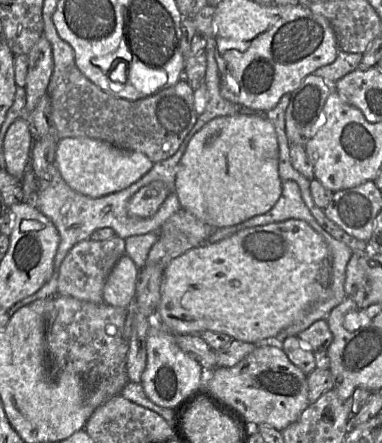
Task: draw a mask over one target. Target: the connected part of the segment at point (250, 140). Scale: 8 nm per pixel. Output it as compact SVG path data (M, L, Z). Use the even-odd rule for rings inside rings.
M233 115L217 117L205 124L192 137L178 164L175 192L182 209L213 228L234 226L267 213L282 193L279 147L272 122L255 115Z

